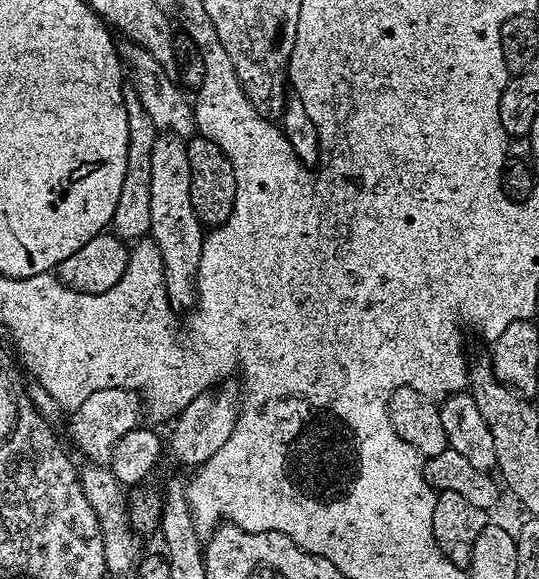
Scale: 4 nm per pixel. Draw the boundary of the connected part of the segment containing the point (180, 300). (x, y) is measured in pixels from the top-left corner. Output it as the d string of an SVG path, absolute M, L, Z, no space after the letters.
M158 134L151 150L151 226L148 235L161 251L165 293L169 296L170 306L181 310L184 304L196 305L197 271L205 236L195 206L191 206L191 162L187 162L187 143L180 136Z

